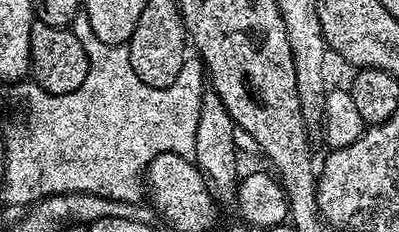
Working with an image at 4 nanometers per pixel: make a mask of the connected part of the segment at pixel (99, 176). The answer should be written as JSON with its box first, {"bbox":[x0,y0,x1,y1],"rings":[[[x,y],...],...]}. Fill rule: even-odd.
{"bbox":[56,28,206,202],"rings":[[[84,28],[77,29],[76,35],[86,48],[88,75],[86,80],[82,80],[82,88],[68,94],[68,106],[56,110],[60,122],[68,122],[68,118],[80,122],[80,126],[72,126],[72,130],[76,130],[76,142],[80,142],[80,146],[76,146],[76,166],[72,166],[72,193],[94,194],[126,202],[139,201],[138,184],[140,182],[141,186],[142,175],[154,159],[166,154],[180,155],[189,160],[194,157],[194,136],[198,132],[200,105],[206,93],[202,63],[199,57],[189,57],[182,64],[182,72],[178,72],[174,84],[164,90],[155,90],[138,80],[130,64],[127,45],[105,48],[102,40],[90,37]]]}

